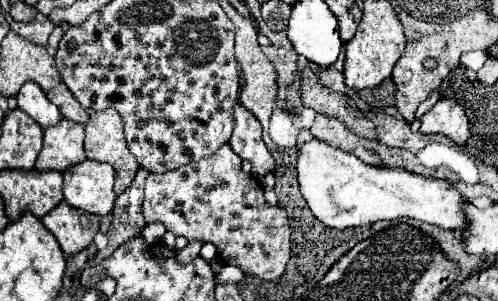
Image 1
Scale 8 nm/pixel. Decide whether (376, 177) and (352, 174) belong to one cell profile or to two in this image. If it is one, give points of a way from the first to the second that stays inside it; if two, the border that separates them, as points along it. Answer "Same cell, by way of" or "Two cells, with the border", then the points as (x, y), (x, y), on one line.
Same cell, by way of (365, 171)

